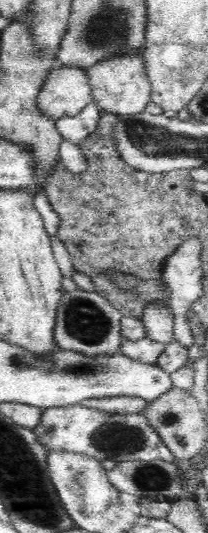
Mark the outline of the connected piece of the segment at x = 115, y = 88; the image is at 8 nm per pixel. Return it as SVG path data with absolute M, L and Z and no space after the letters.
M127 55L111 59L110 61L98 62L86 71L88 85L92 90L91 102L102 114L115 114L116 117L134 116L146 110L151 101L152 88L148 74L143 65L144 56Z

